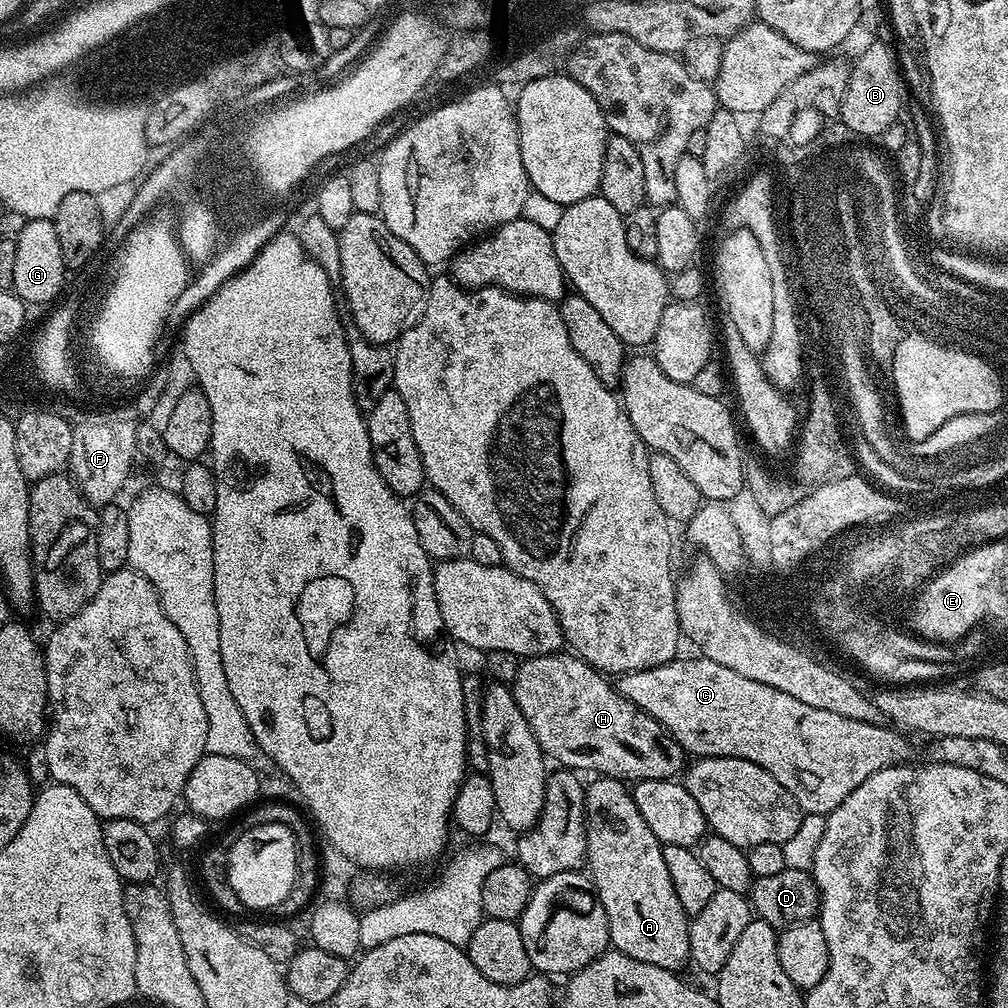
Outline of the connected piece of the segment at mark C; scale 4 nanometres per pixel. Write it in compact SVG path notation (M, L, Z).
M677 658L657 668L623 673L619 680L619 692L655 718L680 743L685 753L692 755L693 752L696 758L729 756L762 766L766 774L773 776L795 798L804 814L827 817L851 792L858 790L866 778L883 768L905 763L904 740L895 727L883 728L884 724L880 722L854 721L841 714L808 706L790 698L790 694L782 690L774 690L774 686L754 682L754 678L742 678L742 674L734 674L734 670L713 660Z

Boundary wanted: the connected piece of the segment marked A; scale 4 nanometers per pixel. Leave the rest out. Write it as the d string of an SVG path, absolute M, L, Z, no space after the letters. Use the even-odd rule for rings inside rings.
M597 777L592 784L591 782L585 789L585 817L587 826L587 850L588 858L587 865L590 873L590 878L593 882L593 889L599 901L602 902L603 909L606 910L607 922L608 922L608 937L609 943L613 946L613 949L618 952L626 954L628 957L637 958L640 962L647 962L654 966L660 966L662 969L668 969L670 971L679 971L680 966L689 961L689 932L688 926L690 923L687 913L684 911L684 907L678 899L678 894L674 891L674 884L670 879L670 872L666 867L666 860L664 854L663 844L660 843L660 839L647 825L646 820L642 818L641 812L637 808L637 804L634 803L631 796L631 791L627 788L627 785L617 780L615 777Z

